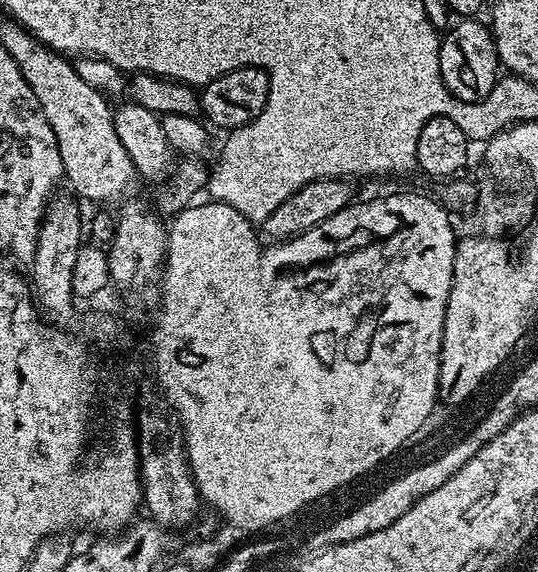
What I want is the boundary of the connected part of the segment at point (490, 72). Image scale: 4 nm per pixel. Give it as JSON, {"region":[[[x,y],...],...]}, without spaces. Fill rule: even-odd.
{"region":[[[458,18],[445,29],[438,46],[440,74],[451,96],[464,102],[479,104],[489,96],[495,82],[500,79],[498,51],[494,36],[485,23],[478,18]]]}

